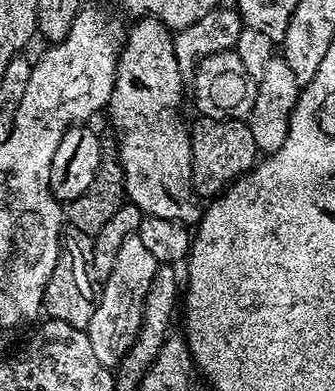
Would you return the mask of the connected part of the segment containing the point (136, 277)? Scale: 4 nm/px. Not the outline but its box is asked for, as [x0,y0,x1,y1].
[84,234,157,369]

